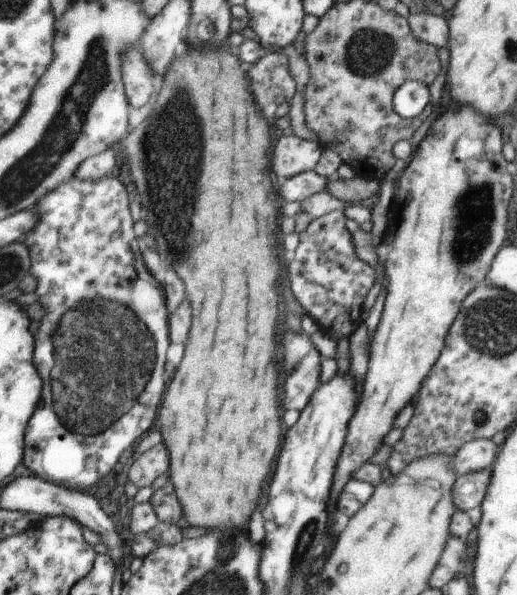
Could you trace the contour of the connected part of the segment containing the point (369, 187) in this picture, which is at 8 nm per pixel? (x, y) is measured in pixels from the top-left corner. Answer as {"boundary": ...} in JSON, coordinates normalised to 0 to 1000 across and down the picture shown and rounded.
{"boundary":[[[689,292],[689,299],[681,303],[638,299],[631,323],[638,323],[646,333],[654,333],[665,343],[681,343],[727,329],[735,323],[735,306],[727,299],[704,299],[696,292]]]}

